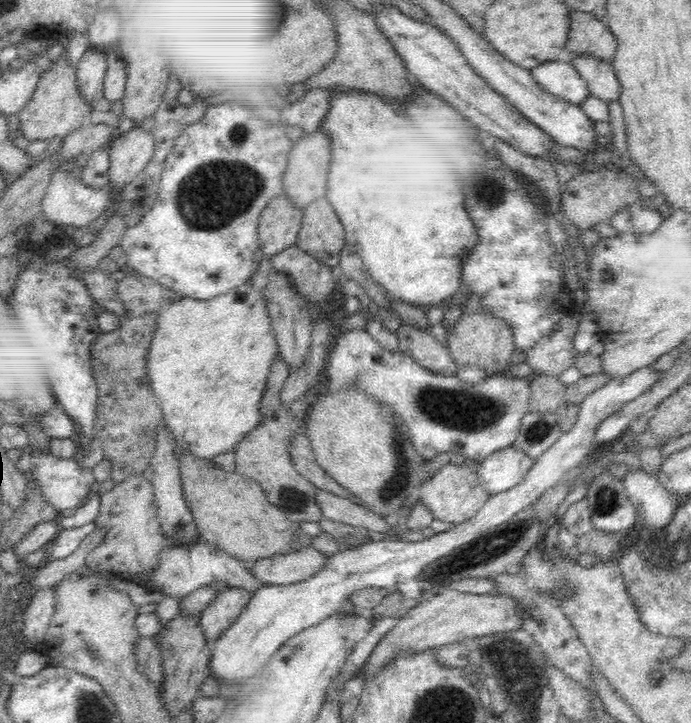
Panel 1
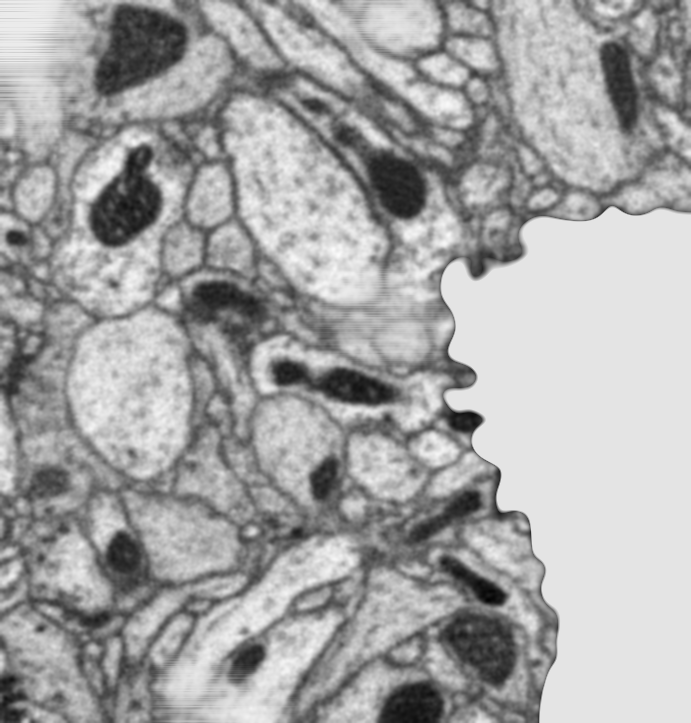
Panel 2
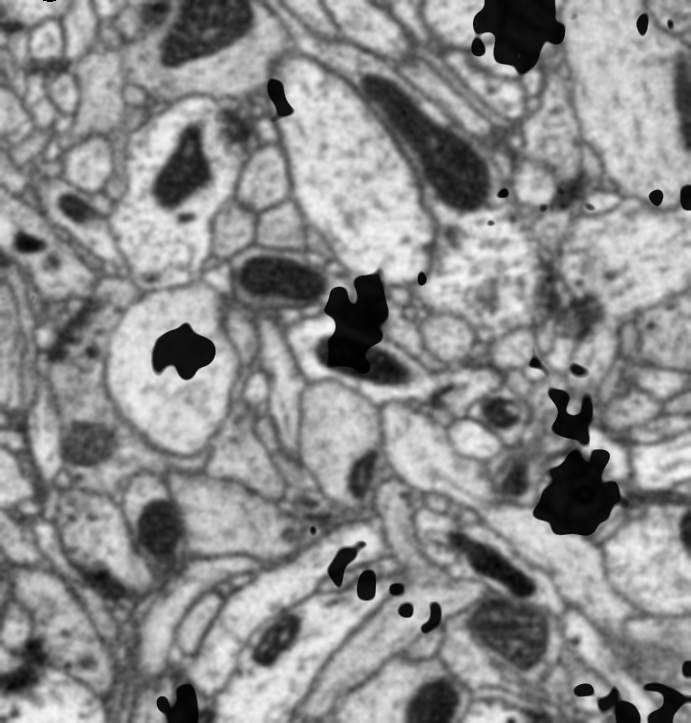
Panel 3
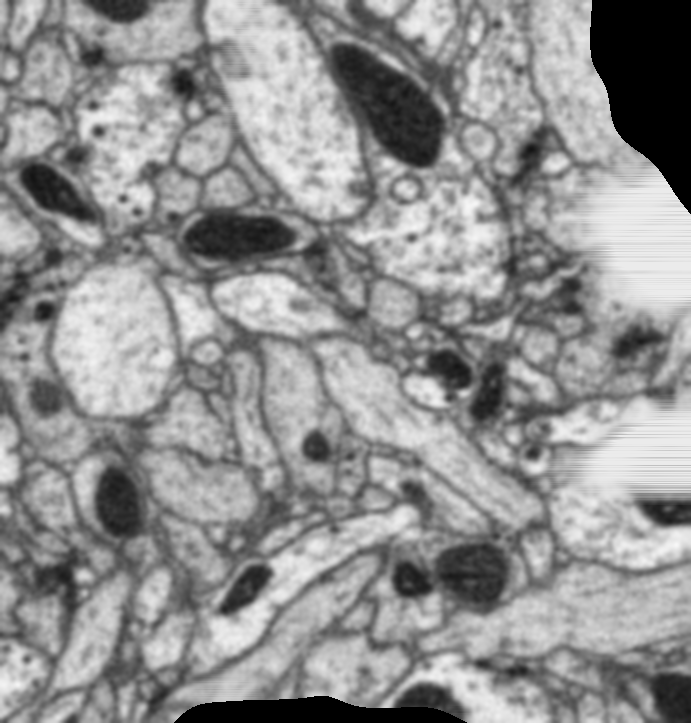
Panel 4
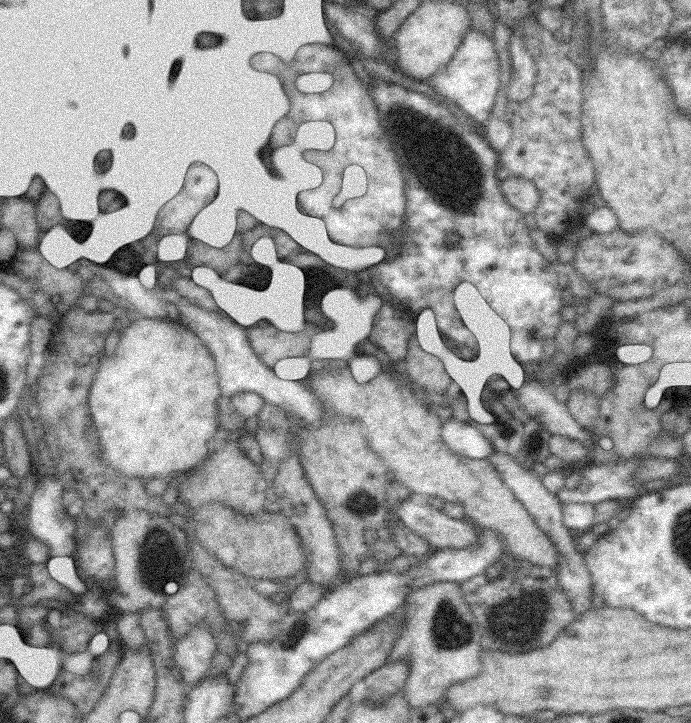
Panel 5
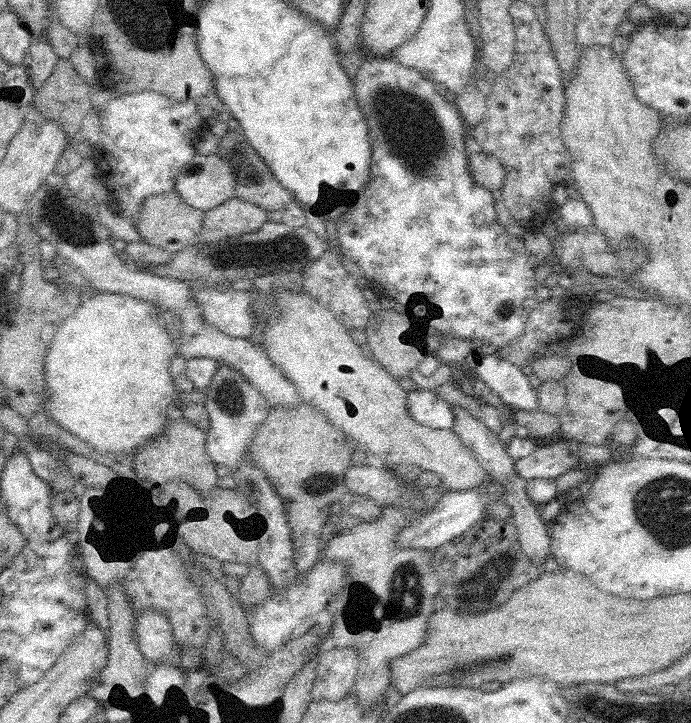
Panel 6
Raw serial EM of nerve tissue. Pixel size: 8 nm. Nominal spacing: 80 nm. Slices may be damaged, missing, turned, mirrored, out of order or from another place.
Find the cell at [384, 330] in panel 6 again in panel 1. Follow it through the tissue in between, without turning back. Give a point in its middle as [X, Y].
[489, 341]

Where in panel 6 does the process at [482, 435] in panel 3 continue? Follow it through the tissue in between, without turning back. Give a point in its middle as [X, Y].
[428, 408]

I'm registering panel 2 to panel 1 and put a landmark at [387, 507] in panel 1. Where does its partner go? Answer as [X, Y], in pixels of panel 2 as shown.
[323, 488]

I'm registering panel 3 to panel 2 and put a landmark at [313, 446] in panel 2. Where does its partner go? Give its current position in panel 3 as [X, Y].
[355, 427]

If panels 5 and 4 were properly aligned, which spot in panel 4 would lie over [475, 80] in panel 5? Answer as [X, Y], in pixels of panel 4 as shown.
[428, 30]

